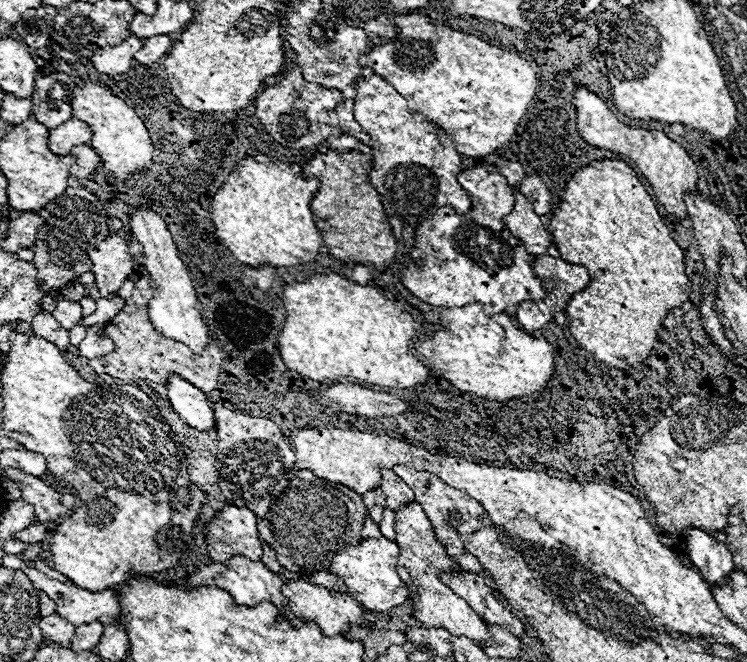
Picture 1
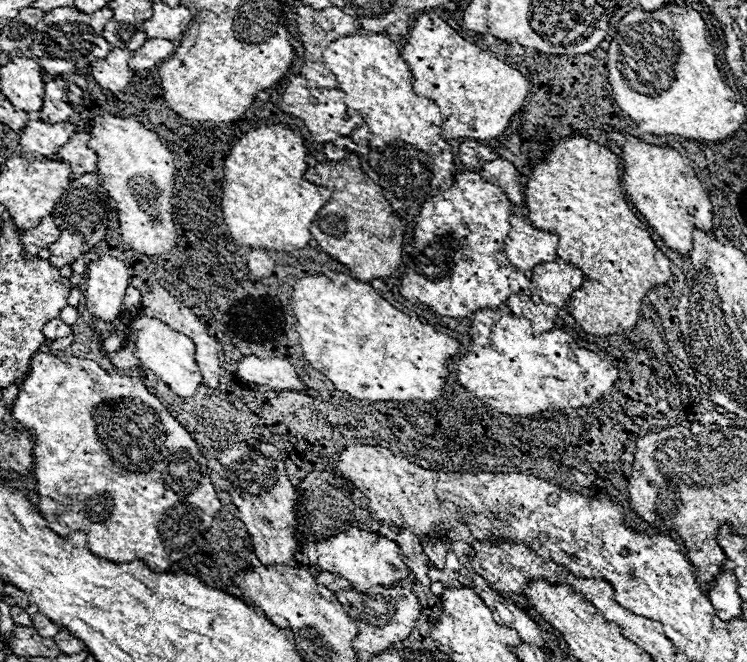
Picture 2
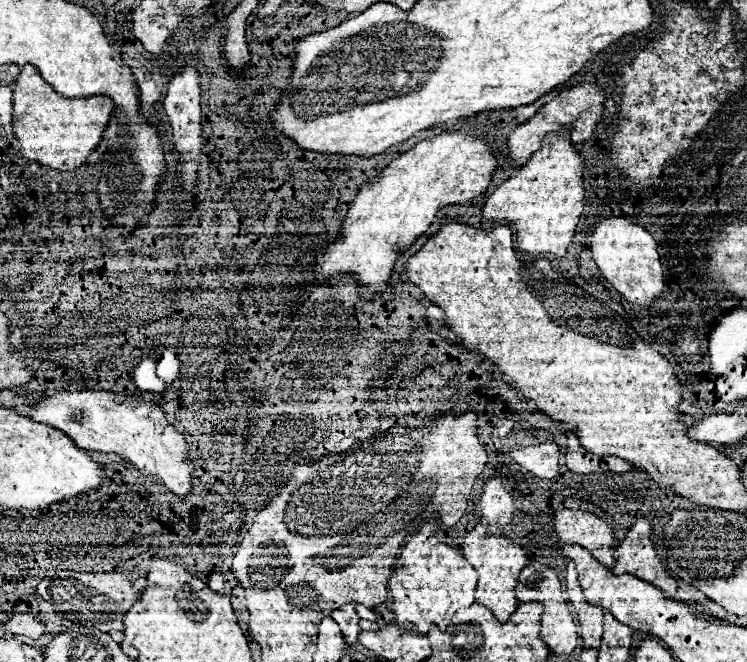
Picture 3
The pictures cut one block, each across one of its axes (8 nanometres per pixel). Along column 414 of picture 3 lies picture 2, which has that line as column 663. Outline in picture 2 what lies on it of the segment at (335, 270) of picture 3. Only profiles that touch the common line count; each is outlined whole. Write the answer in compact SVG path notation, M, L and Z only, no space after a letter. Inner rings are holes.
M604 126L608 136L618 142L622 148L624 164L624 190L630 196L632 204L656 230L668 248L674 248L680 254L690 254L692 250L692 230L694 226L712 234L712 204L704 192L700 180L690 166L690 160L682 156L672 146L654 146L630 138L610 126Z

